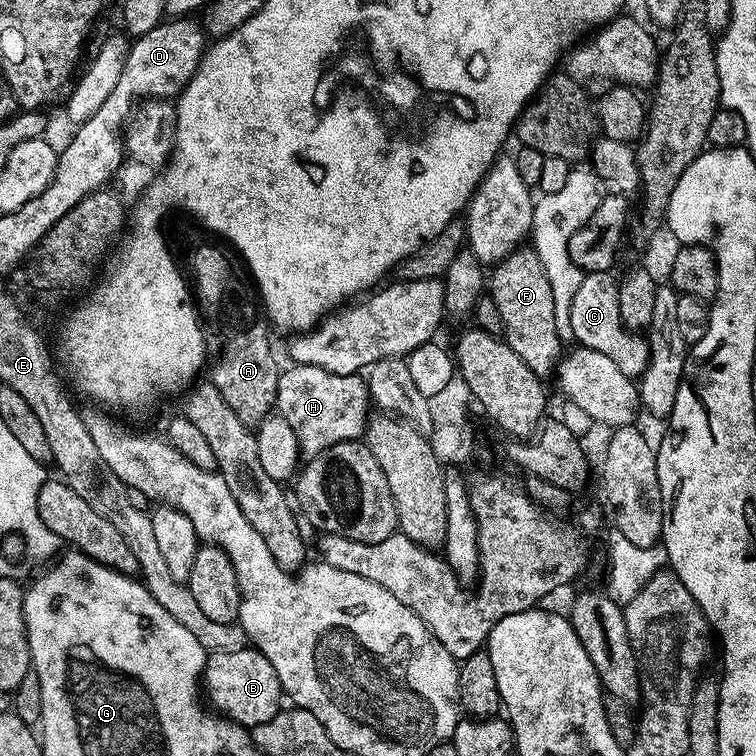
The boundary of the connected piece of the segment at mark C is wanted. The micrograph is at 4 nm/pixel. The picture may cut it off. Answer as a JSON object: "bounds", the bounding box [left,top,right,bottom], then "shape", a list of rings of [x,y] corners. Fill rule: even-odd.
{"bounds":[570,271,648,378],"shape":[[[611,271],[607,272],[585,272],[582,278],[582,286],[574,293],[570,302],[570,330],[572,340],[582,347],[596,350],[606,354],[631,378],[638,378],[644,373],[648,366],[648,341],[640,340],[633,329],[627,328],[620,317],[618,310],[618,290],[620,289],[617,277]]]}

